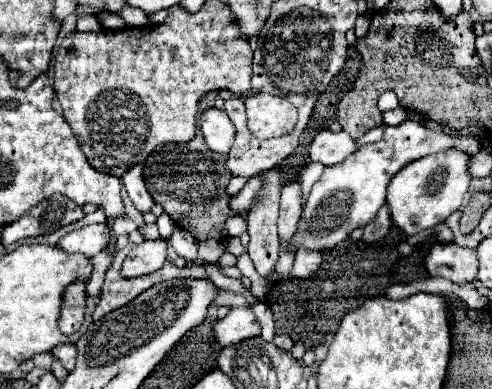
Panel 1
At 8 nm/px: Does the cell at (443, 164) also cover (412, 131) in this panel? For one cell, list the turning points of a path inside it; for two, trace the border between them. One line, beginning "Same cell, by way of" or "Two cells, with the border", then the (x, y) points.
Two cells, with the border (386, 203), (386, 191), (389, 182), (407, 164), (430, 155), (453, 150), (460, 150), (470, 155)

